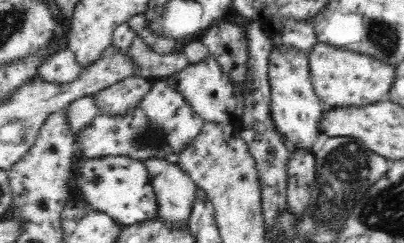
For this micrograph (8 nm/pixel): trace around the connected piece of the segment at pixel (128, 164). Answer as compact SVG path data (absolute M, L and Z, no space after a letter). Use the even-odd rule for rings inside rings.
M126 155L78 159L72 175L72 191L83 192L97 211L105 212L124 226L159 218L157 196L143 160ZM79 171L79 173L77 173Z

